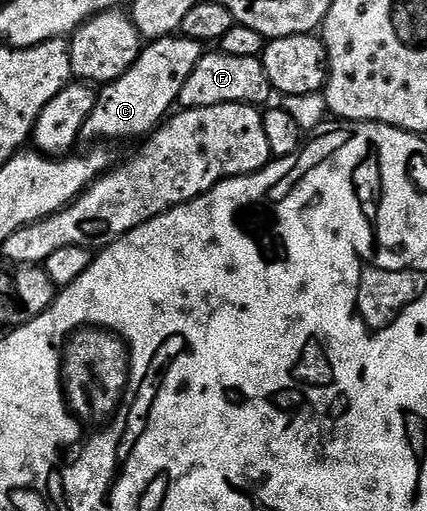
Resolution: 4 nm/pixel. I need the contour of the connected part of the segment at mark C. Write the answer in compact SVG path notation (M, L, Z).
M172 36L148 41L142 52L137 56L133 68L129 68L129 72L125 72L125 76L106 83L98 91L93 112L89 112L89 116L83 125L82 137L84 139L139 137L139 139L142 139L158 130L161 123L172 113L173 107L178 103L181 88L185 88L185 80L189 80L189 72L193 72L193 68L197 68L197 64L203 59L204 53L204 43L195 42L192 38Z

